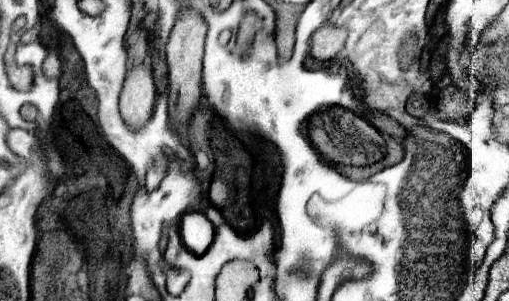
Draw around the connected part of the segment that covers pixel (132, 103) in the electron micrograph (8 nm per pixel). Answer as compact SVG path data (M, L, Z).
M141 63L127 71L125 85L119 99L119 111L127 127L143 127L151 117L155 105L155 85L151 75L151 65Z

